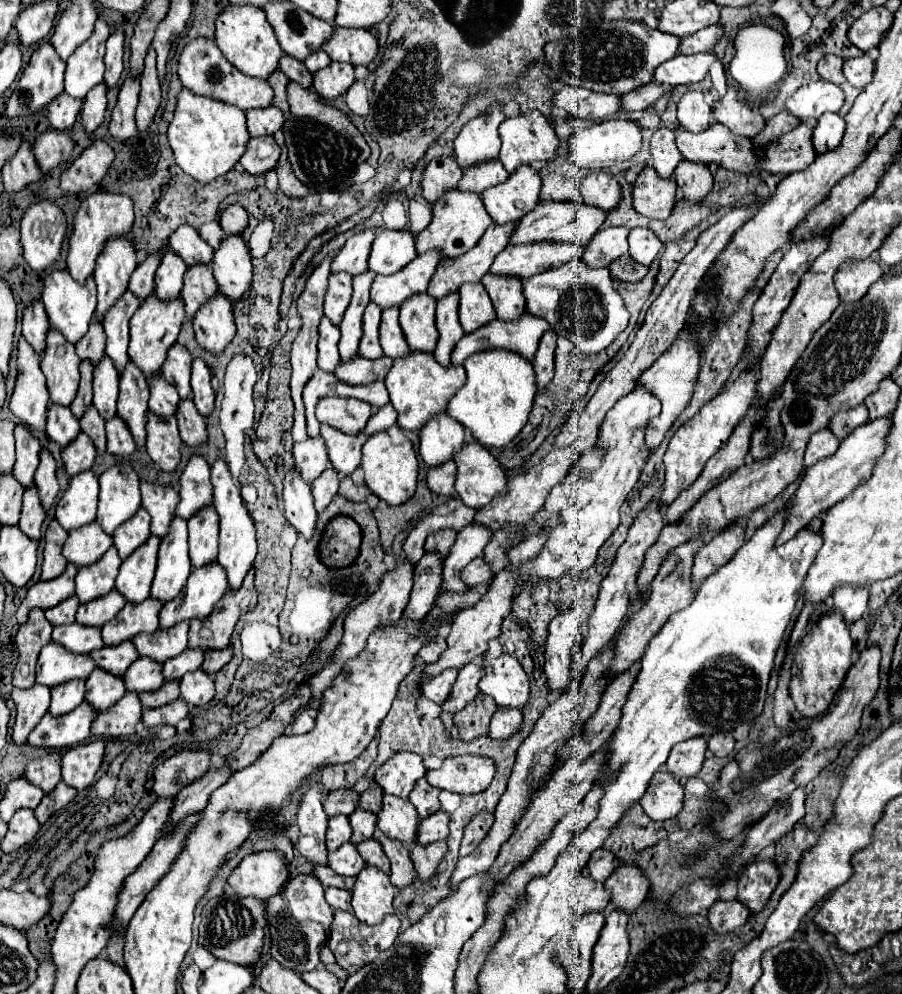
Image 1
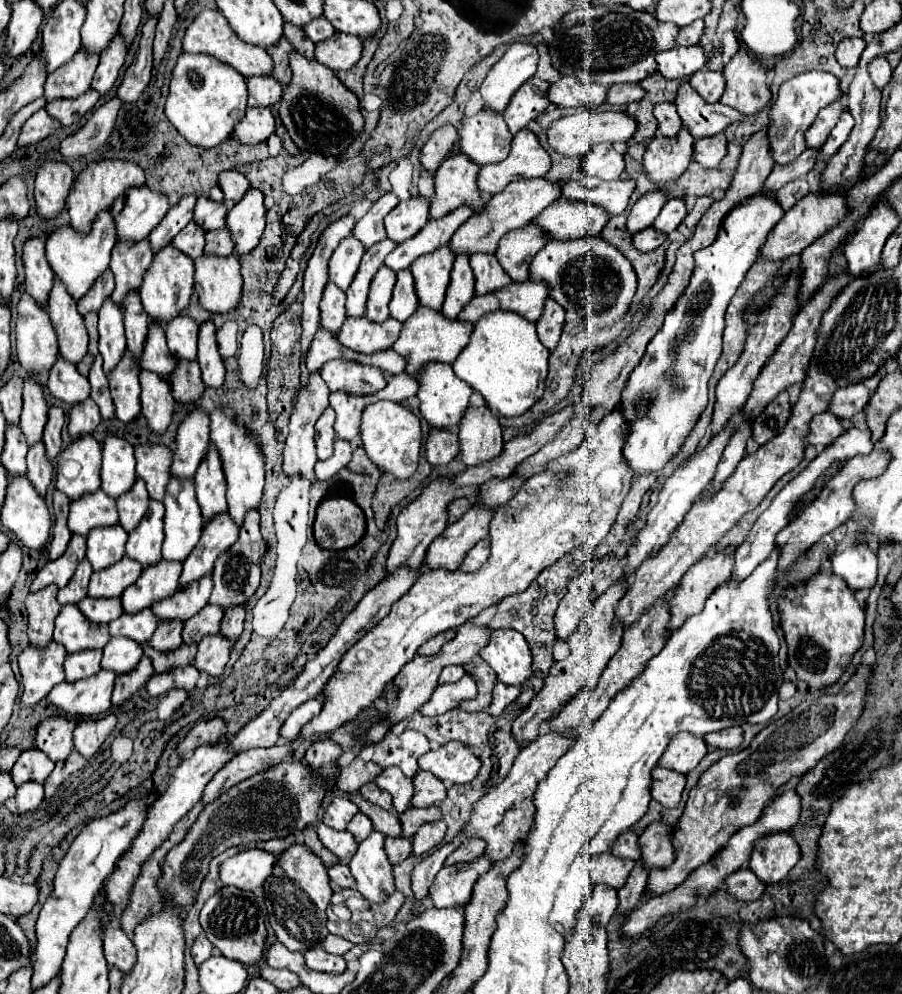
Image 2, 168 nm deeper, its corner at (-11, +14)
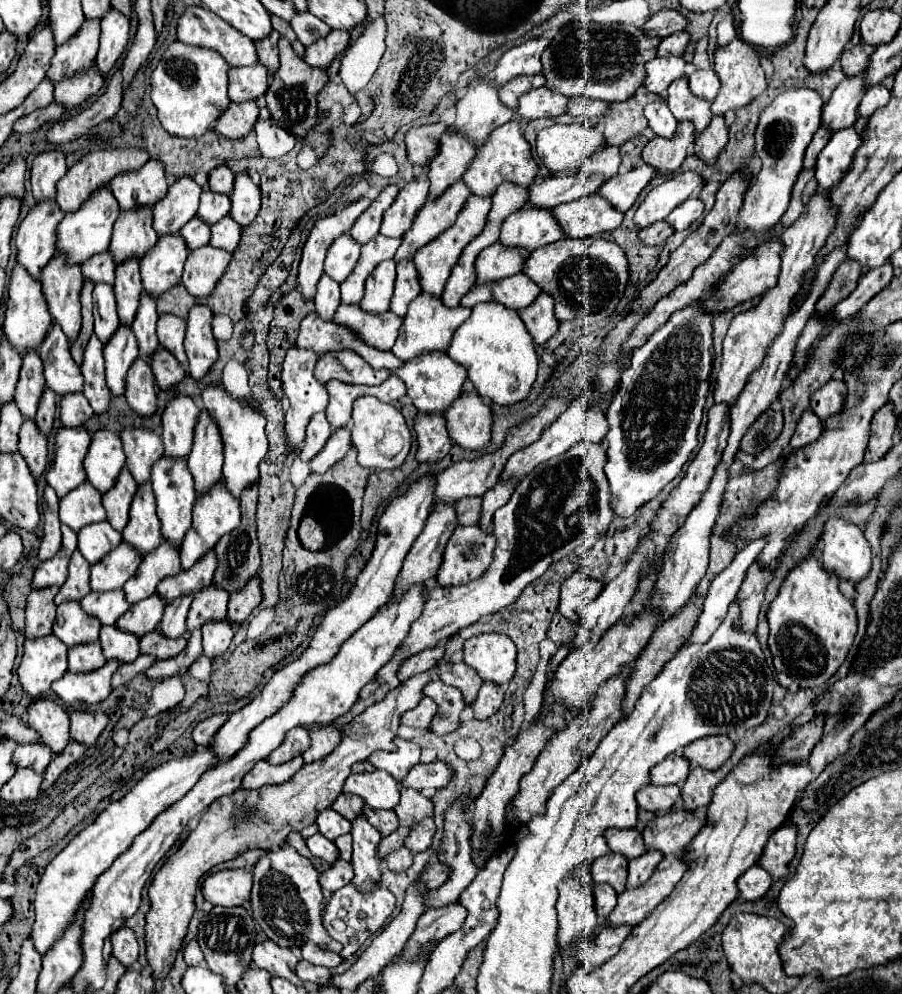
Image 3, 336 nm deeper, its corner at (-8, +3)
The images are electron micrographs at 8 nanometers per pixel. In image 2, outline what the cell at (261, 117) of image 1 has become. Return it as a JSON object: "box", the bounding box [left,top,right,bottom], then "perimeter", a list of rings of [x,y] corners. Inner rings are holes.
{"box":[247,76,283,106],"perimeter":[[[273,76],[247,78],[249,106],[273,106],[281,100],[283,88]]]}

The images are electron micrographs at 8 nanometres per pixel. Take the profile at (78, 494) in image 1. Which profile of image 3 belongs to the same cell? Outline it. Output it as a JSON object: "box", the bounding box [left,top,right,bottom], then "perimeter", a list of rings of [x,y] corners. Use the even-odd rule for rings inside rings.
{"box":[46,427,92,499],"perimeter":[[[62,427],[56,433],[54,463],[46,475],[46,481],[50,487],[54,487],[60,499],[86,481],[84,457],[88,453],[90,441],[92,439],[84,427],[82,429]]]}

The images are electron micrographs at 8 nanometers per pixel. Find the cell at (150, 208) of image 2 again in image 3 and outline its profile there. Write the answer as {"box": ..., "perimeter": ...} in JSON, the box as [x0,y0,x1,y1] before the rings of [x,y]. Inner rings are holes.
{"box":[112,161,168,211],"perimeter":[[[148,161],[140,173],[128,173],[112,181],[112,193],[120,205],[120,211],[134,211],[140,207],[156,207],[166,193],[168,181],[164,167],[158,161]]]}

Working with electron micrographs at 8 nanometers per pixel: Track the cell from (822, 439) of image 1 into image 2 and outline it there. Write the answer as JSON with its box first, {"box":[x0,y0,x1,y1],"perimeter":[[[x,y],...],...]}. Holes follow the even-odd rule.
{"box":[807,412,843,446],"perimeter":[[[823,412],[811,420],[807,442],[813,446],[829,446],[831,442],[835,442],[835,438],[839,438],[839,434],[843,434],[839,418],[835,418],[835,414],[831,412]]]}

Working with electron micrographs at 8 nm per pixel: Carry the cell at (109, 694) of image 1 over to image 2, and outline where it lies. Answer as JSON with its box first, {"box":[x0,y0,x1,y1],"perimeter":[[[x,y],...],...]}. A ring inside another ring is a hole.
{"box":[101,638,143,674],"perimeter":[[[109,638],[107,646],[103,648],[101,668],[113,670],[117,674],[125,674],[137,666],[141,656],[143,656],[143,648],[137,642],[131,642],[127,638]]]}

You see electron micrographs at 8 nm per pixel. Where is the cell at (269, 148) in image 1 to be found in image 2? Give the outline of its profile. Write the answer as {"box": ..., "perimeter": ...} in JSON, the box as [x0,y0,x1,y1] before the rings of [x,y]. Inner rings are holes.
{"box":[235,106,275,146],"perimeter":[[[265,106],[247,108],[247,114],[235,126],[235,136],[249,146],[265,142],[273,132],[275,132],[275,118],[271,110]]]}

